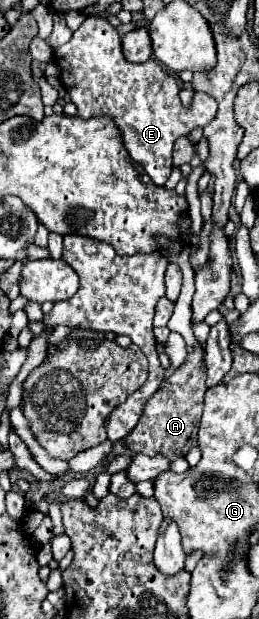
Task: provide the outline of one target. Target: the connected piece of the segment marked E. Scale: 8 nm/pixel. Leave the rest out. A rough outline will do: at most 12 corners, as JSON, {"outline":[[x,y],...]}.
{"outline":[[106,19],[54,49],[82,119],[106,115],[164,185],[172,147],[217,102],[189,107],[160,63],[130,63]]}

